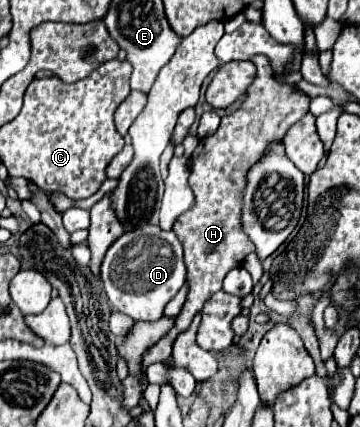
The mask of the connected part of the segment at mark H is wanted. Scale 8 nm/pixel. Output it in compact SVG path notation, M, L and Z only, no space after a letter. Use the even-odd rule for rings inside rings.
M263 55L253 57L253 65L257 67L255 81L249 85L241 107L225 115L221 119L219 129L213 135L203 137L199 141L199 149L195 149L195 153L191 155L189 187L195 195L195 203L187 213L179 215L177 221L173 223L173 231L177 233L185 249L189 293L187 293L187 301L181 313L175 317L175 329L171 329L167 337L161 337L143 355L143 381L135 381L135 377L127 377L123 381L123 387L125 387L123 403L129 409L139 405L141 395L147 401L147 405L155 409L157 399L159 399L159 385L147 387L147 377L145 377L147 365L167 361L171 357L175 337L191 325L193 317L203 309L205 301L221 289L225 275L233 267L239 267L243 259L251 251L255 251L253 241L243 233L243 227L241 227L241 207L243 207L243 189L247 185L247 169L251 169L251 165L255 165L255 161L259 161L259 157L267 153L267 147L271 143L283 141L287 129L309 111L307 95L295 93L291 85L279 85L273 79L273 69L267 57Z

